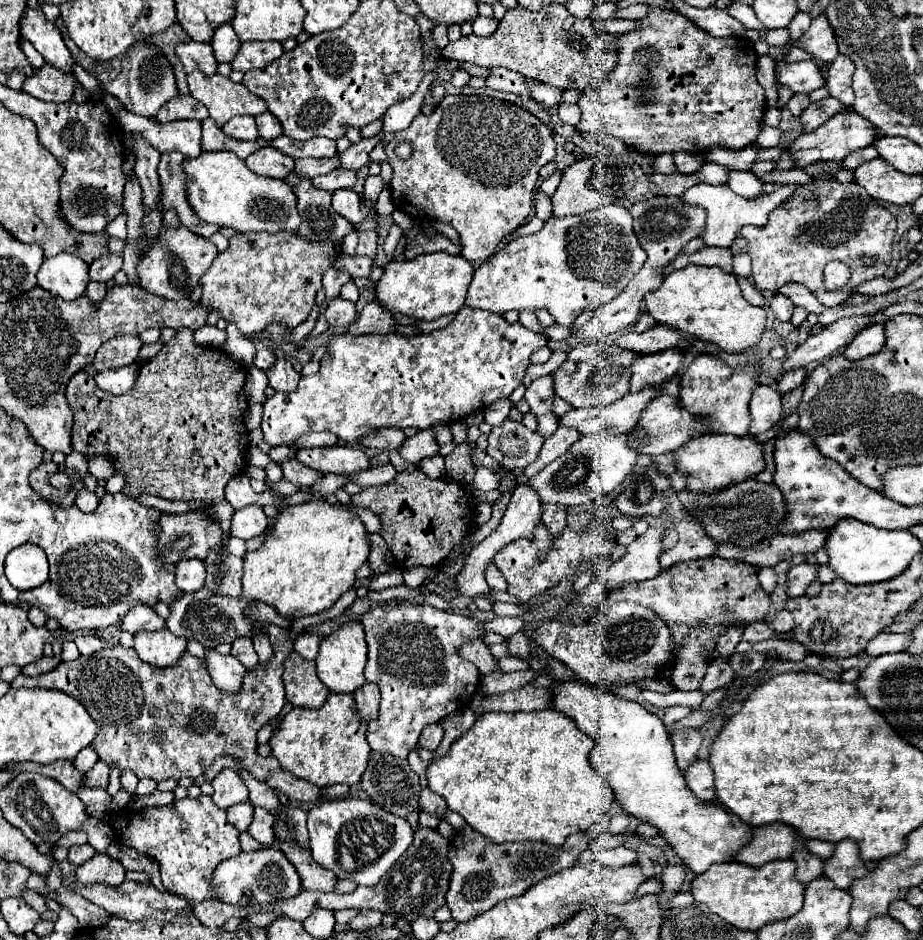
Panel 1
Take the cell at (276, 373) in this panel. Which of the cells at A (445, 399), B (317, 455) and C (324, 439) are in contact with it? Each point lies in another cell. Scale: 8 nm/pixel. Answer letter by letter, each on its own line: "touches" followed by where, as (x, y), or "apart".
A: touches (290, 390)
B: apart
C: apart

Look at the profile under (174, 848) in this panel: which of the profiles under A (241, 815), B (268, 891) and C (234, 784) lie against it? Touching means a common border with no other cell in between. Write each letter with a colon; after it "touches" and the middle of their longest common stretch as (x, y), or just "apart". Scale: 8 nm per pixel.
A: touches (230, 822)
B: touches (214, 870)
C: touches (216, 804)

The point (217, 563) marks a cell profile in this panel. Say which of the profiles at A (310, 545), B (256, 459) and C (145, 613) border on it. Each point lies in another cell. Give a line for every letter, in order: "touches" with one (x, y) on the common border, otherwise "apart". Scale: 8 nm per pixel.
A: touches (241, 577)
B: apart
C: apart

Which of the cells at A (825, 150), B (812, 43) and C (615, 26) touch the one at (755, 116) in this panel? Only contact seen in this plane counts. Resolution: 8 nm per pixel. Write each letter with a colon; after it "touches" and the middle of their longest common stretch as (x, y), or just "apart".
A: apart
B: apart
C: touches (632, 30)

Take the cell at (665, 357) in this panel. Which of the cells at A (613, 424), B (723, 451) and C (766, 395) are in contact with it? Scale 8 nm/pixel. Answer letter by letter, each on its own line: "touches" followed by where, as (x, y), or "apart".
A: touches (654, 385)
B: apart
C: apart

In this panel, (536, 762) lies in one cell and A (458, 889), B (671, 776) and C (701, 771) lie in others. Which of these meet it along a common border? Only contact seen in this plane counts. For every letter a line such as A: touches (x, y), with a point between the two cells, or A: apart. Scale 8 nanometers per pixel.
A: touches (518, 841)
B: touches (589, 751)
C: apart

